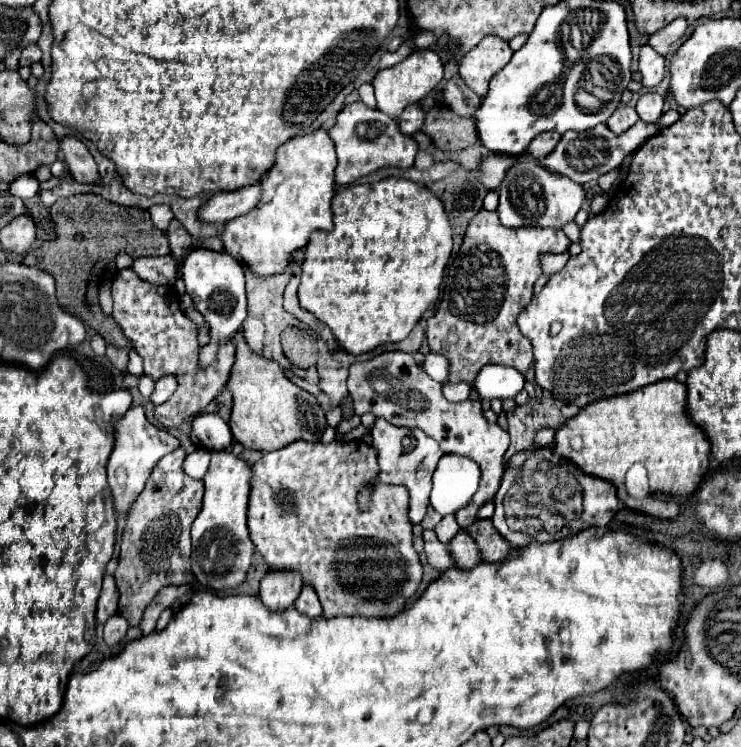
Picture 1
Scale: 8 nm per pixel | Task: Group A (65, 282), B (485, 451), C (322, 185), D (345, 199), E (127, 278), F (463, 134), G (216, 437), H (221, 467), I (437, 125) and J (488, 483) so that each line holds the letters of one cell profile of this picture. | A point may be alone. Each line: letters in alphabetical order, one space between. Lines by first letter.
A
B J
C
D
E
F I
G
H

